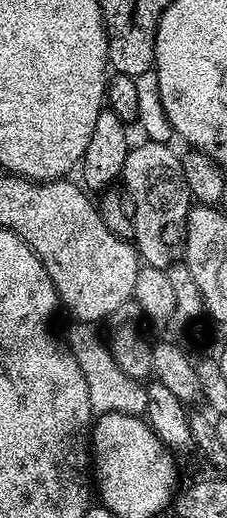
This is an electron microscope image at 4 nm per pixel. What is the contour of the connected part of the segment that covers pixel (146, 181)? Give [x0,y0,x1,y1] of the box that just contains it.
[121,142,193,272]

